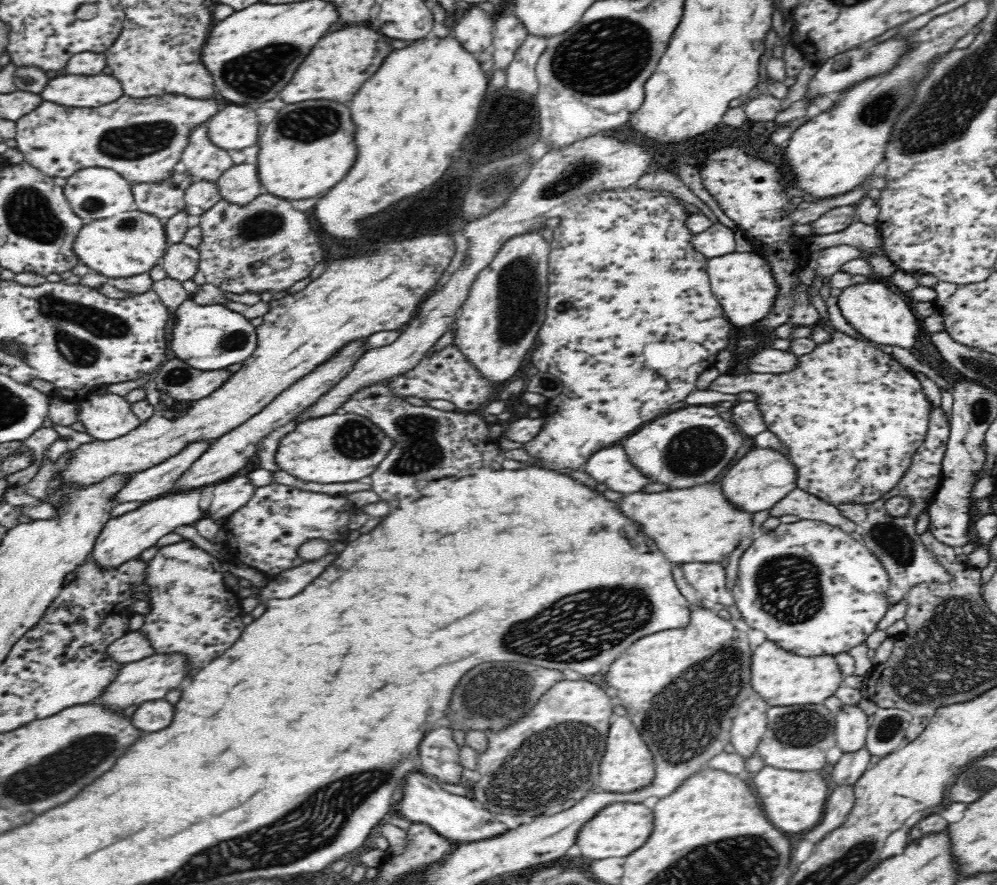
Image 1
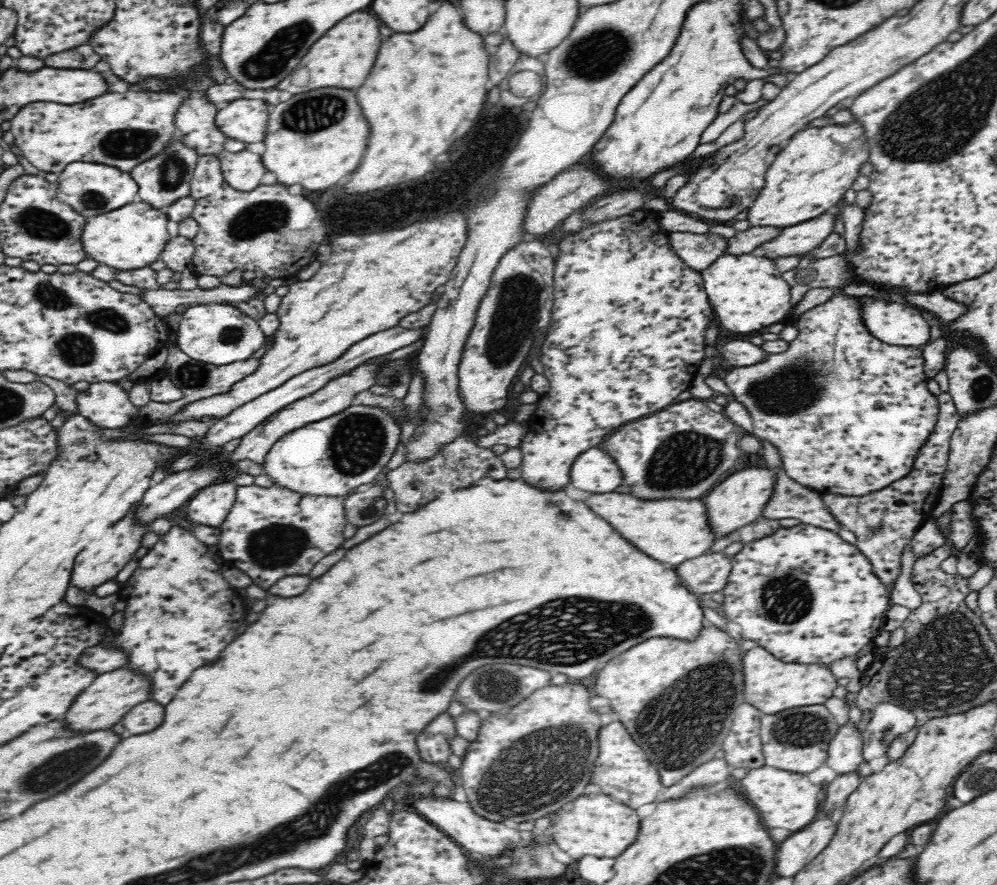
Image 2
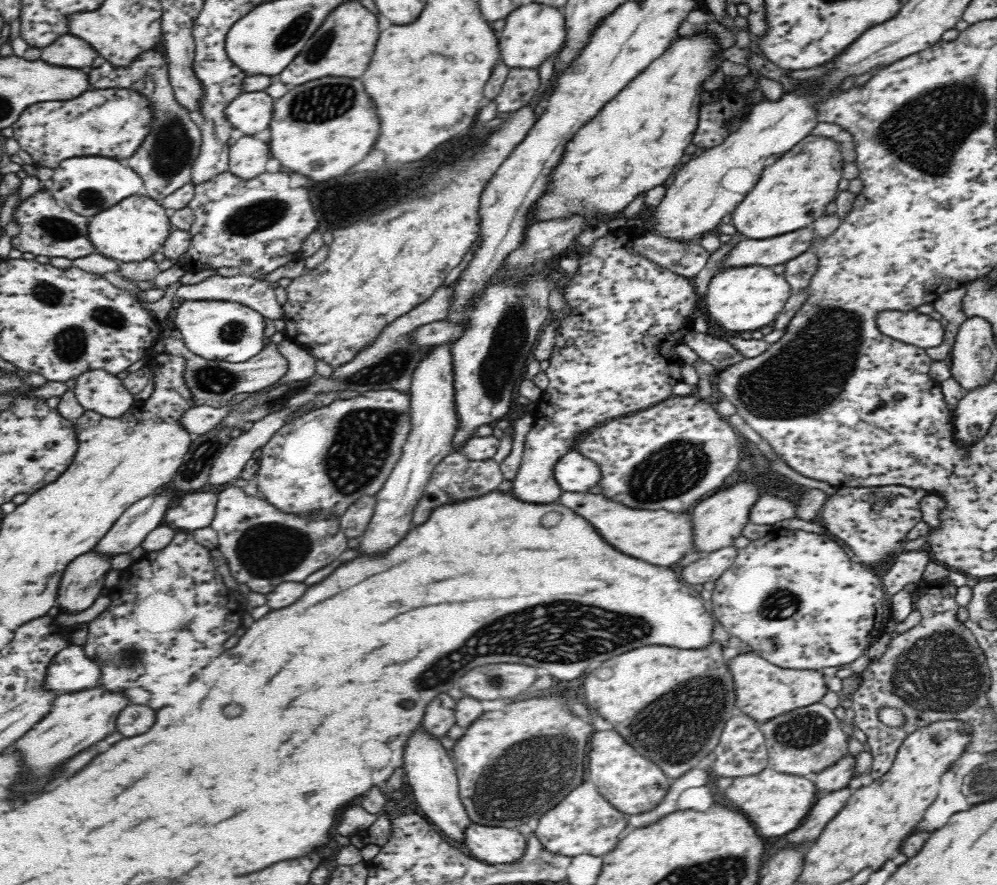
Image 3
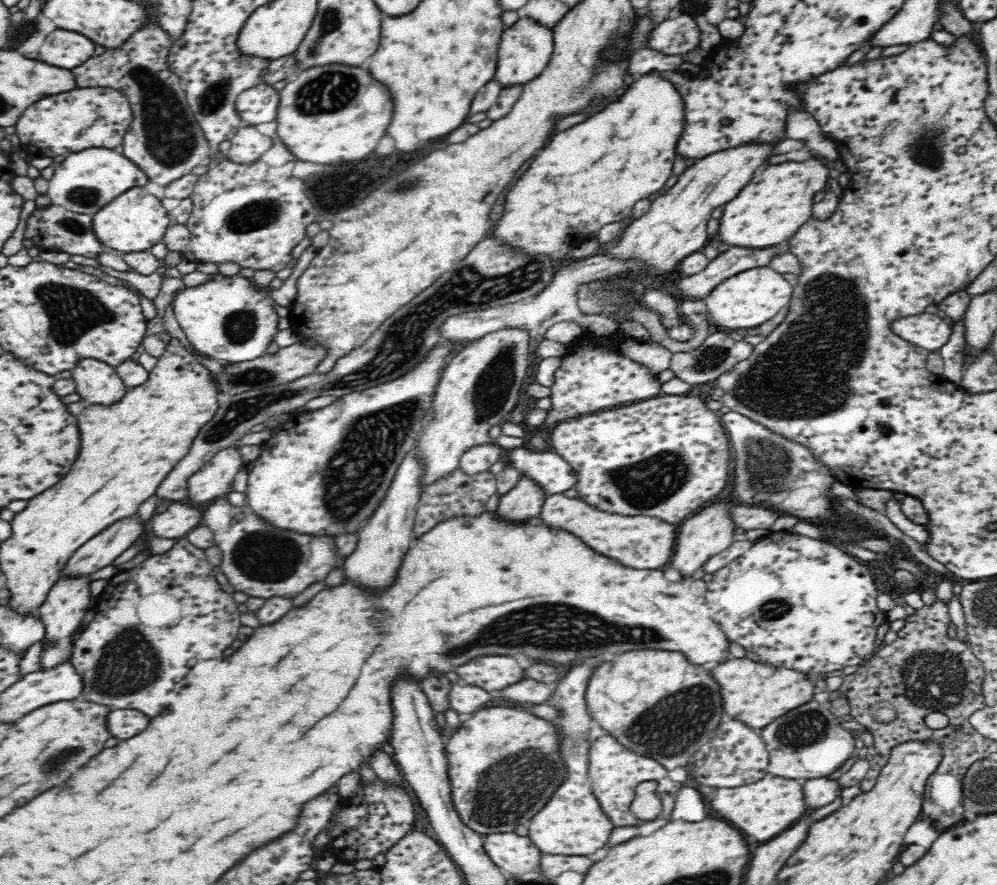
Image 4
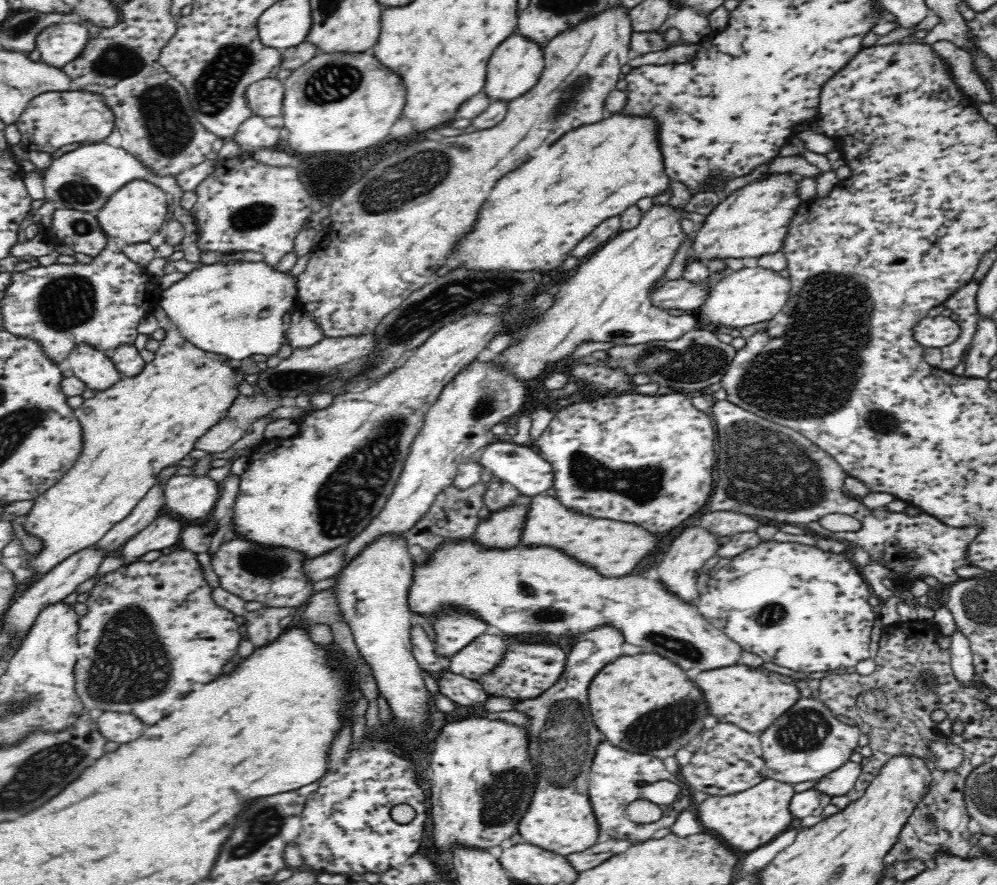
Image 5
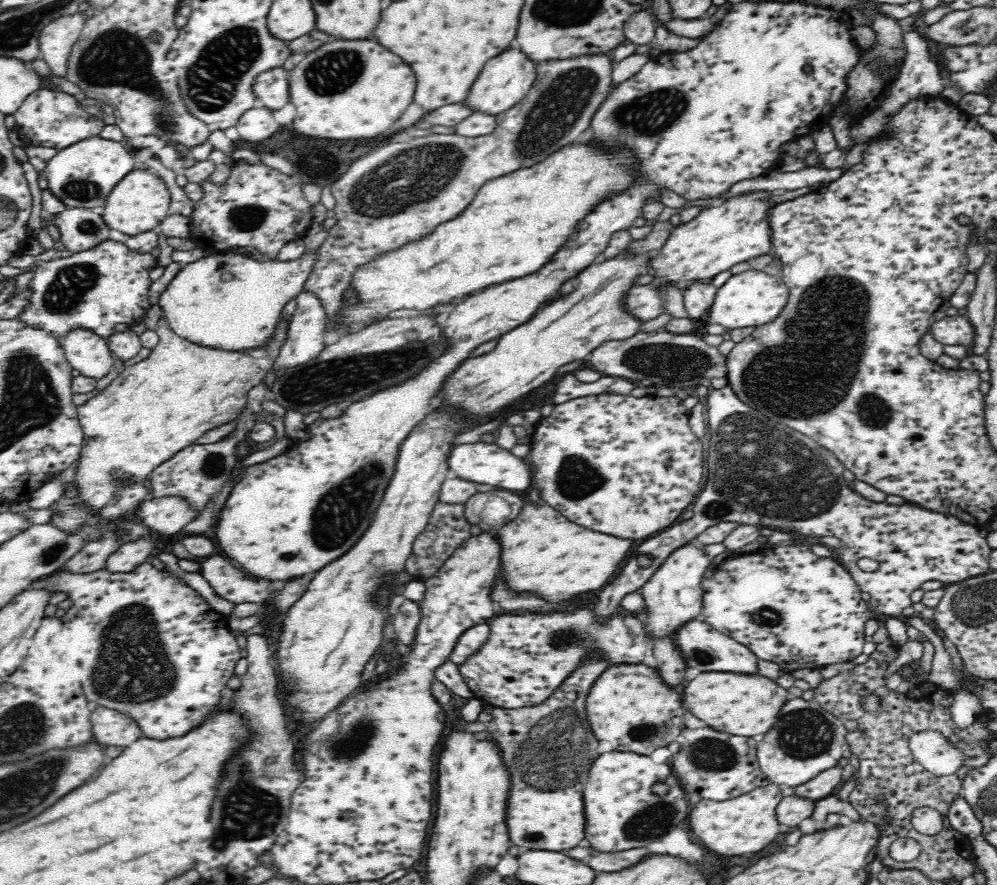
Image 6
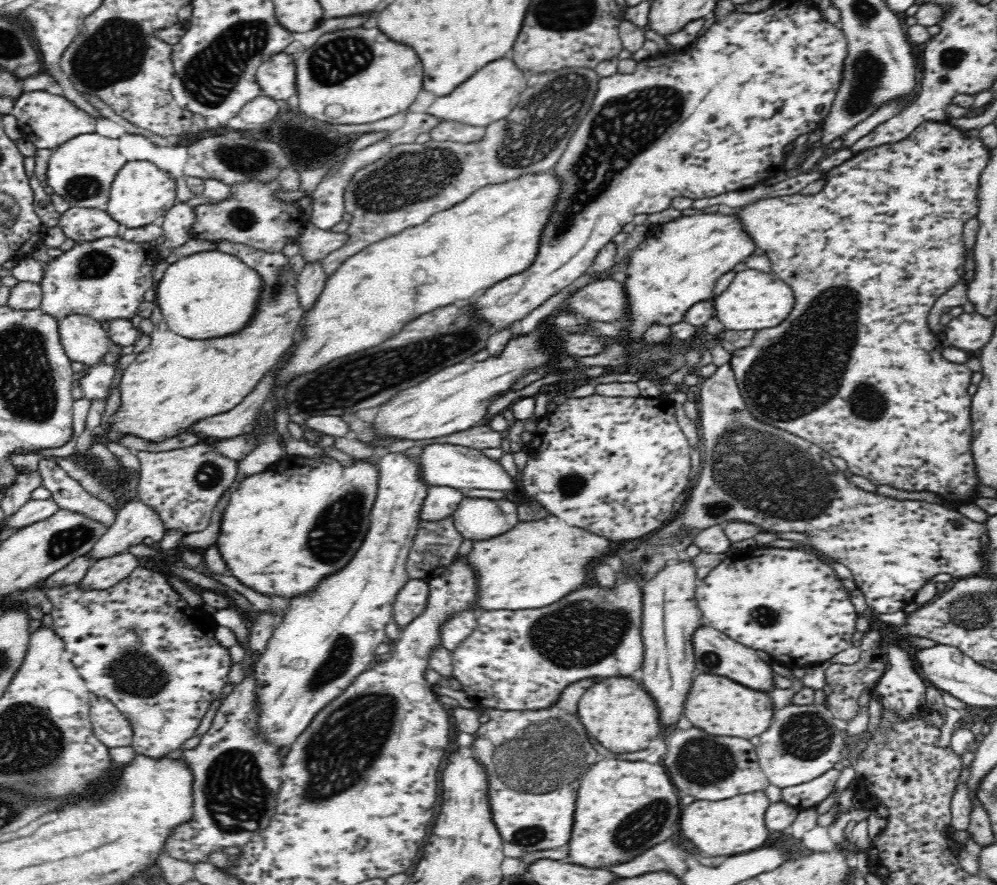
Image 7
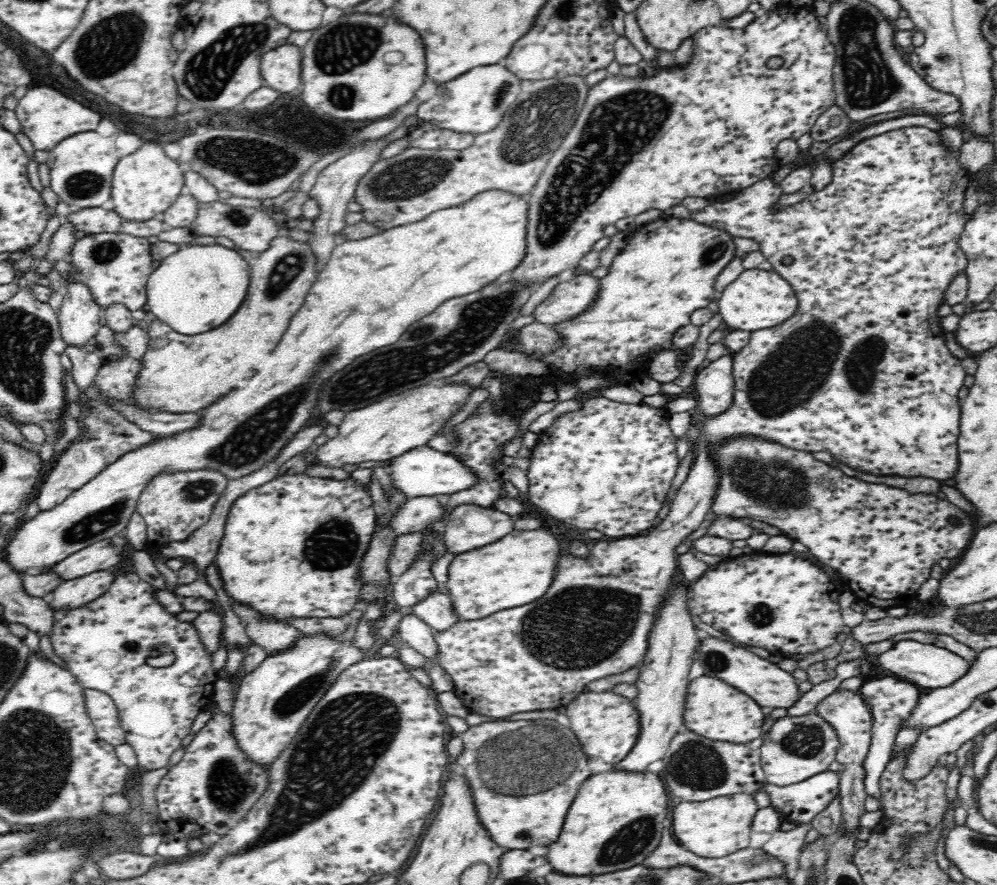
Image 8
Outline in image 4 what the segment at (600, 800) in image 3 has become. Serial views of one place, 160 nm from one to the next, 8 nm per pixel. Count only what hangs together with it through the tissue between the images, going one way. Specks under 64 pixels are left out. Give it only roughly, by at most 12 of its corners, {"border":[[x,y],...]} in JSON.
{"border":[[592,668],[553,685],[568,780],[531,818],[541,852],[585,857],[616,827],[592,794]]}

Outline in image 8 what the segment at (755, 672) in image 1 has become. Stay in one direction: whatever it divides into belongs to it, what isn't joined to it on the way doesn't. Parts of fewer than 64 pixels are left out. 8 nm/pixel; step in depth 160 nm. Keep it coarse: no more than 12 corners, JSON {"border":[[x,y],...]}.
{"border":[[718,678],[688,686],[684,722],[710,740],[762,735],[767,710]]}

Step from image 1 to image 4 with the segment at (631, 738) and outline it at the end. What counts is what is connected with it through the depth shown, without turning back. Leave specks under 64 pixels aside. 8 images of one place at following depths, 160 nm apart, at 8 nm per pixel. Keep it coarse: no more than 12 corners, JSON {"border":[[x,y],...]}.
{"border":[[612,736],[590,748],[588,778],[618,826],[632,816],[636,787],[659,781],[661,818],[670,820],[681,785],[656,759]]}

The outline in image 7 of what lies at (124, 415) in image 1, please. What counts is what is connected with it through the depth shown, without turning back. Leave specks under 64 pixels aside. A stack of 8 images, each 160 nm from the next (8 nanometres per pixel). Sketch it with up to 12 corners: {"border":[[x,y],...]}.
{"border":[[75,314],[58,326],[71,362],[103,363],[112,342],[102,323]]}

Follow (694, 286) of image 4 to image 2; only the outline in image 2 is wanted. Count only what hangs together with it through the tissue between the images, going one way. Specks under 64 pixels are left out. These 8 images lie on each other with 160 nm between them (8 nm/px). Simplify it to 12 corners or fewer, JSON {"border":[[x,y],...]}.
{"border":[[840,207],[786,227],[759,254],[805,256],[829,235]]}

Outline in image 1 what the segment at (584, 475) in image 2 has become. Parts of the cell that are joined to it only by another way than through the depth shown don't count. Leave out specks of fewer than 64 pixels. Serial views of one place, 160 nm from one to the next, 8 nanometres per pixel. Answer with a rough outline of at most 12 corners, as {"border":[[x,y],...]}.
{"border":[[618,443],[596,452],[586,470],[614,492],[642,492],[654,480],[634,468]]}

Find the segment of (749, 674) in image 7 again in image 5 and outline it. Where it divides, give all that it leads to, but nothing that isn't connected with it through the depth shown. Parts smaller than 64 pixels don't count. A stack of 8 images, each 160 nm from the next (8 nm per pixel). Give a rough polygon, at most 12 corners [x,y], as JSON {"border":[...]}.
{"border":[[444,538],[410,613],[510,640],[602,624],[684,670],[742,648],[655,575],[606,578],[550,546]]}

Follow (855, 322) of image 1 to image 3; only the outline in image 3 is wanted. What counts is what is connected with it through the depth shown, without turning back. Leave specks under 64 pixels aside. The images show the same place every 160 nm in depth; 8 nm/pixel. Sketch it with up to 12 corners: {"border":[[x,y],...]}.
{"border":[[882,310],[876,326],[895,341],[938,346],[939,320],[916,310]]}

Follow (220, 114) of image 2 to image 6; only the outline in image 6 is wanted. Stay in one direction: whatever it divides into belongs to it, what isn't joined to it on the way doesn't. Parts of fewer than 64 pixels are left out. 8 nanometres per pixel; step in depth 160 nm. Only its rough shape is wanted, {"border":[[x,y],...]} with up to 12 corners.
{"border":[[288,71],[261,72],[252,91],[272,111],[289,102]]}

